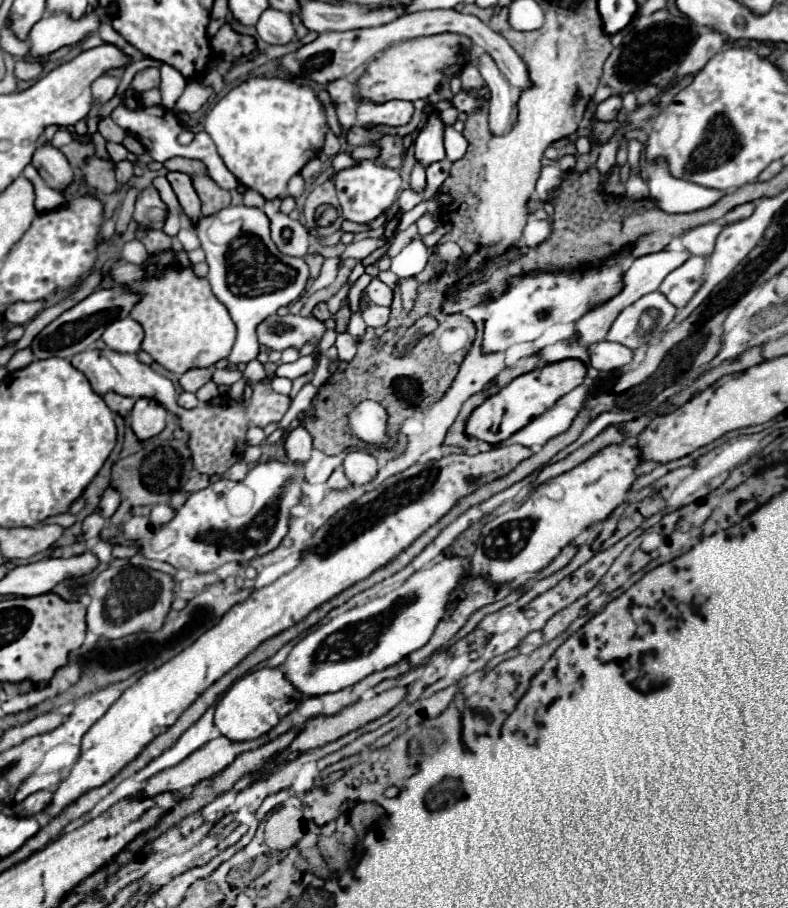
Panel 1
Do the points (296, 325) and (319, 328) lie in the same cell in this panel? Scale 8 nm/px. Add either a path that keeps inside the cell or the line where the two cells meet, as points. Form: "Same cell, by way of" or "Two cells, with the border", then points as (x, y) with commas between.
Same cell, by way of (307, 327)

